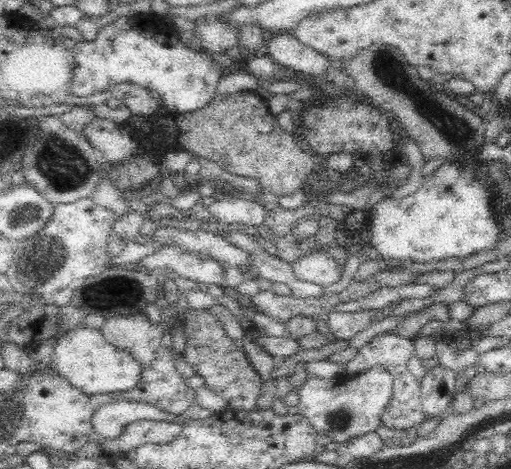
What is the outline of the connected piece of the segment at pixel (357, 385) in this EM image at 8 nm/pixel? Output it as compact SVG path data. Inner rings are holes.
M376 366L360 374L342 373L334 378L322 378L308 373L306 381L290 391L297 393L298 414L306 417L316 432L328 434L332 442L343 446L357 436L374 432L381 423L382 409L392 395L392 376L382 366Z

